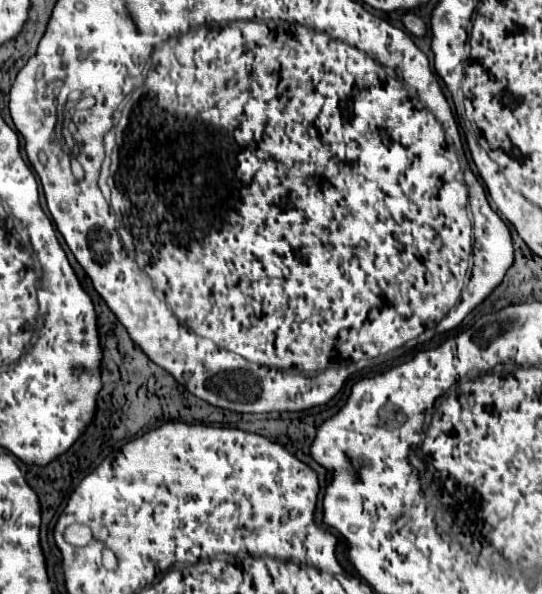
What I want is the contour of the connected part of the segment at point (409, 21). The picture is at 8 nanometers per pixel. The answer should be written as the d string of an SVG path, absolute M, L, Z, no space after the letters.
M407 13L407 15L403 17L403 25L407 27L409 33L413 33L413 35L417 35L417 37L425 37L425 35L427 35L425 23L423 23L417 15L413 15L413 13Z

